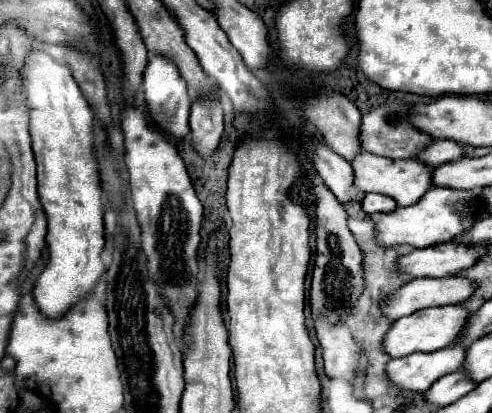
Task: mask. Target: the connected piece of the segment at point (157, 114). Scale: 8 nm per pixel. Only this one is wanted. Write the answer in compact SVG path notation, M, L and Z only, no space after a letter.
M152 55L144 69L142 85L144 85L144 95L146 95L146 103L150 107L152 119L168 133L172 133L176 137L186 137L190 133L190 127L188 127L190 95L188 95L188 87L184 83L184 79L178 73L176 63L164 55Z

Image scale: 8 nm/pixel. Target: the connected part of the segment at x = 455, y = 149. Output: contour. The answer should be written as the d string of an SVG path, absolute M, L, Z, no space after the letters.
M436 139L436 143L432 143L432 147L424 151L424 155L420 155L420 159L424 159L424 163L432 163L432 167L440 167L440 163L452 163L462 157L464 157L464 147L448 139Z

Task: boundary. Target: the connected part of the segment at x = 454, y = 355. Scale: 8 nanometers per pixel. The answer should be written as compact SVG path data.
M464 345L444 347L434 353L418 351L400 359L390 359L386 373L394 385L406 391L426 393L436 379L448 373L456 373L464 367L466 351L468 349Z

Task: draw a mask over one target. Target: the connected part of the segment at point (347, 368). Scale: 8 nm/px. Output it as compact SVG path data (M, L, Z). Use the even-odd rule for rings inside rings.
M324 319L316 321L316 337L324 351L324 373L330 379L356 379L360 355L356 357L356 343L346 325L328 325Z

